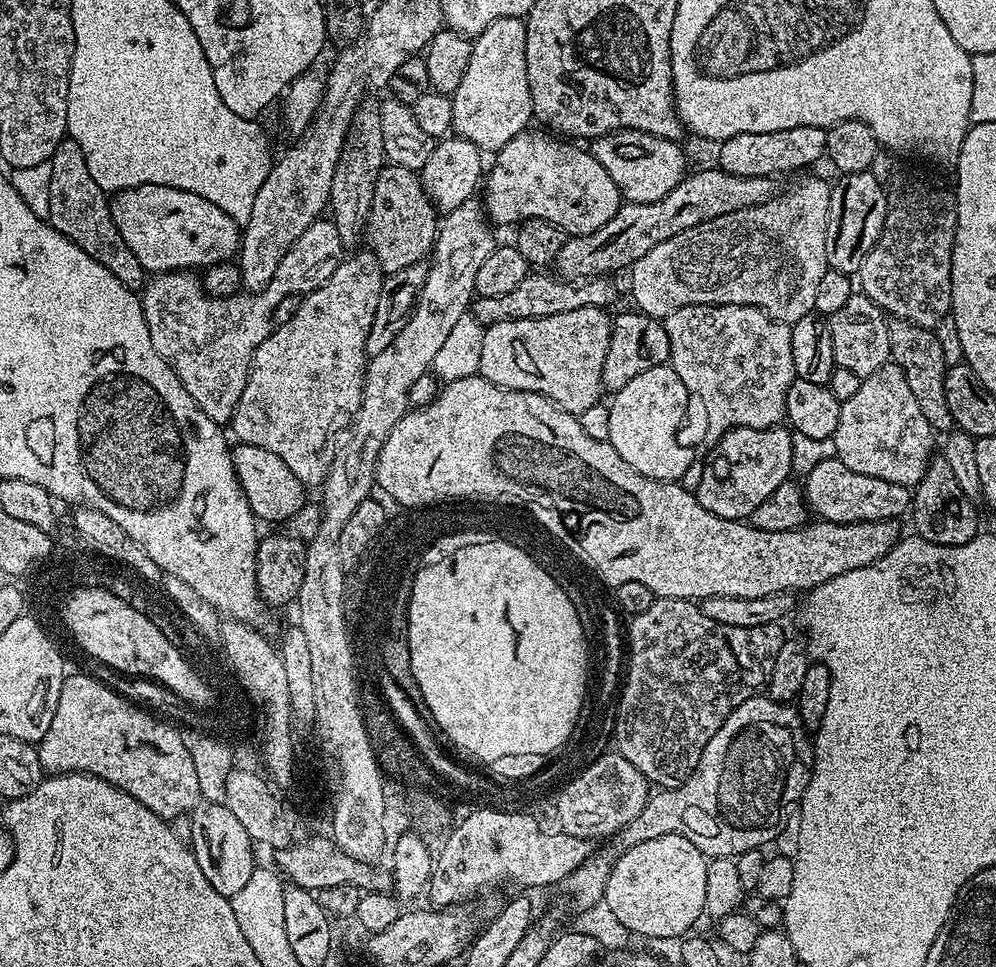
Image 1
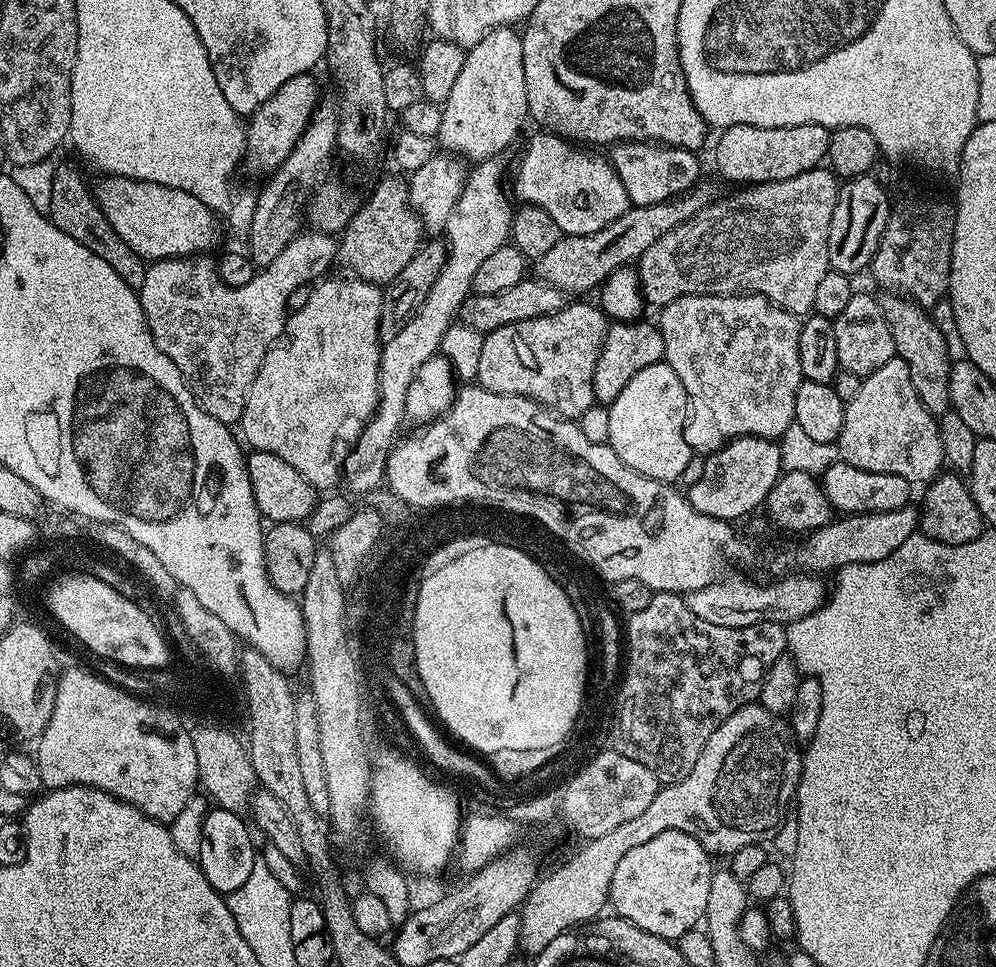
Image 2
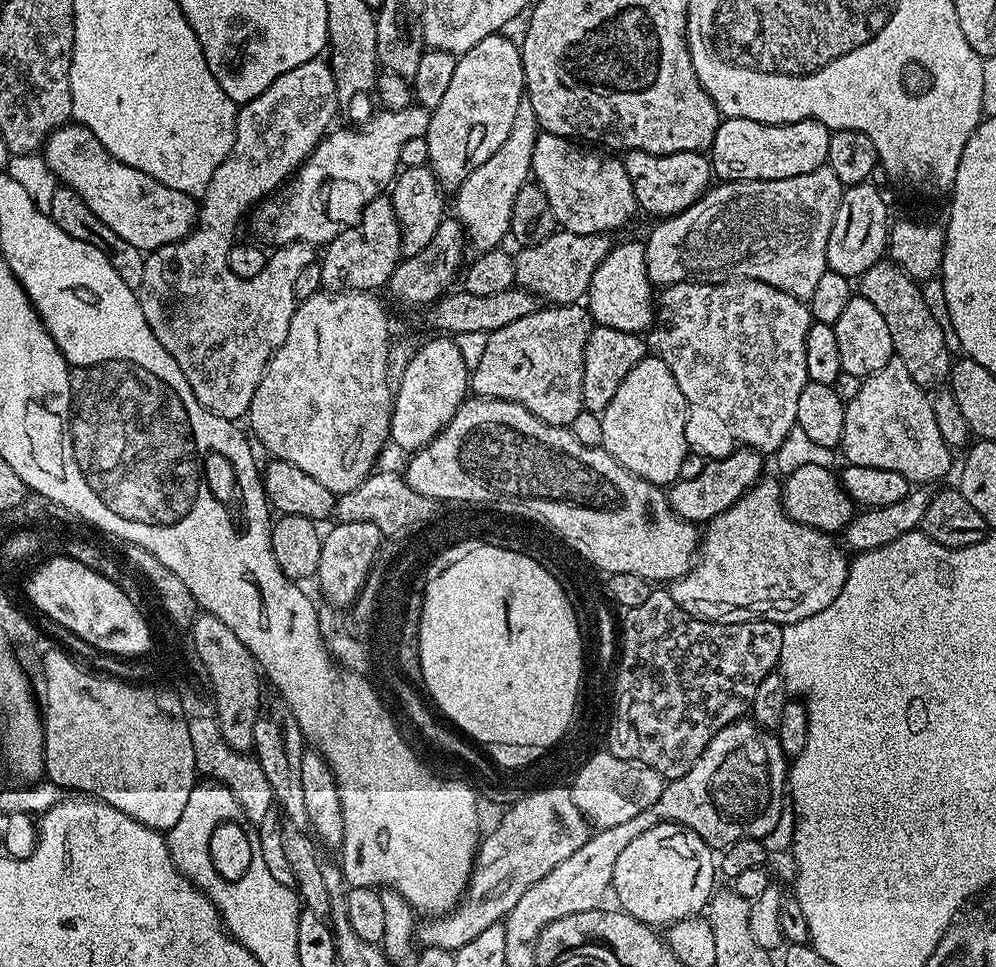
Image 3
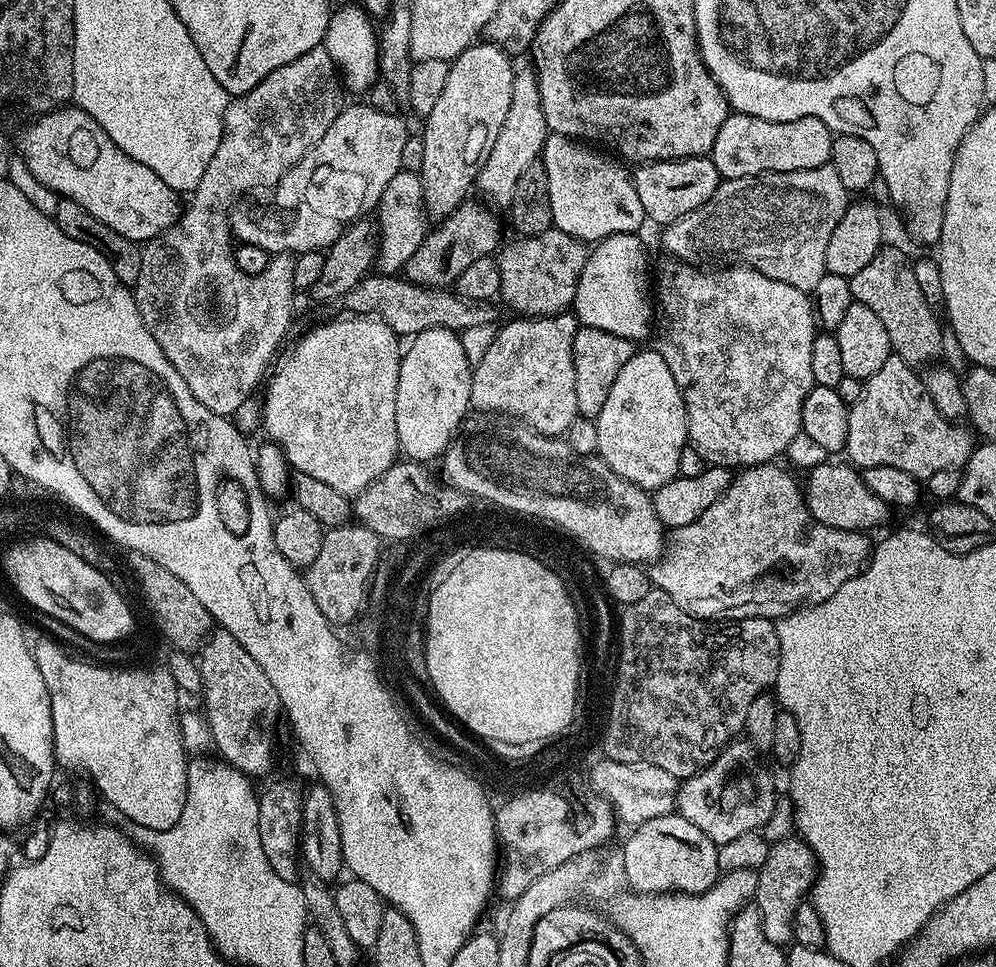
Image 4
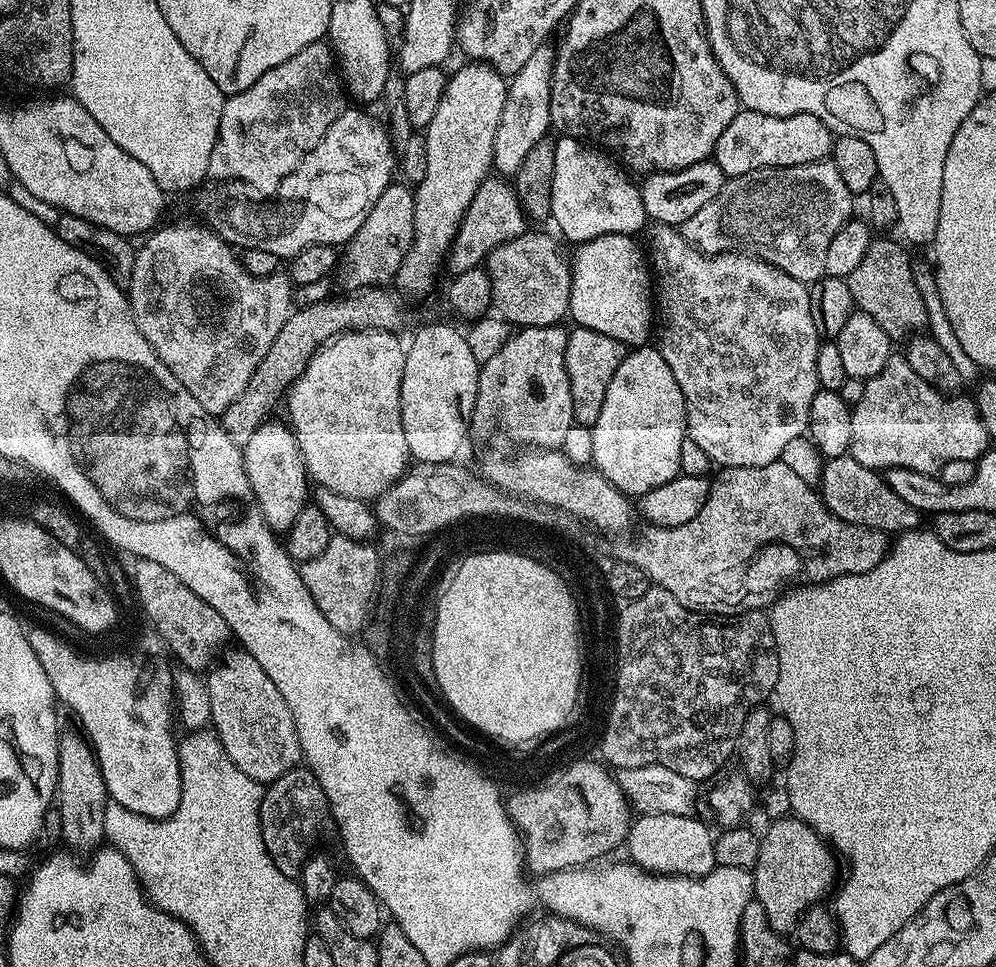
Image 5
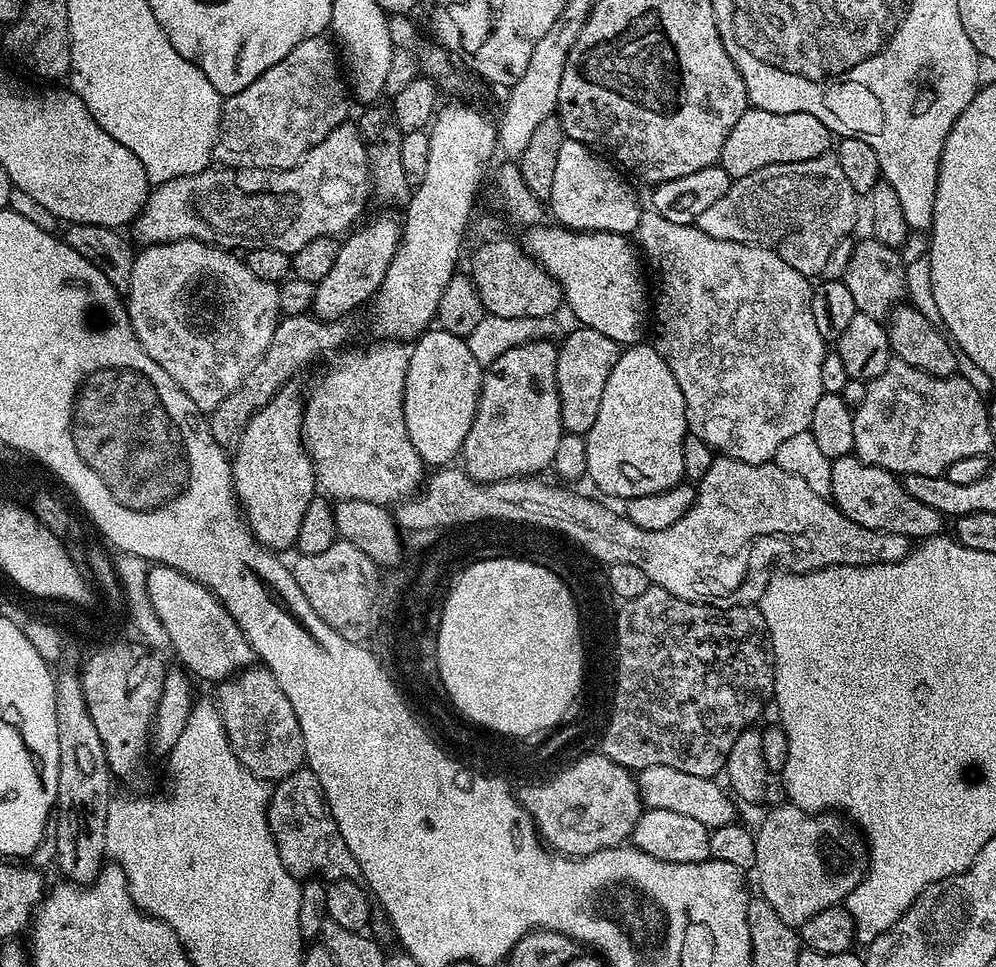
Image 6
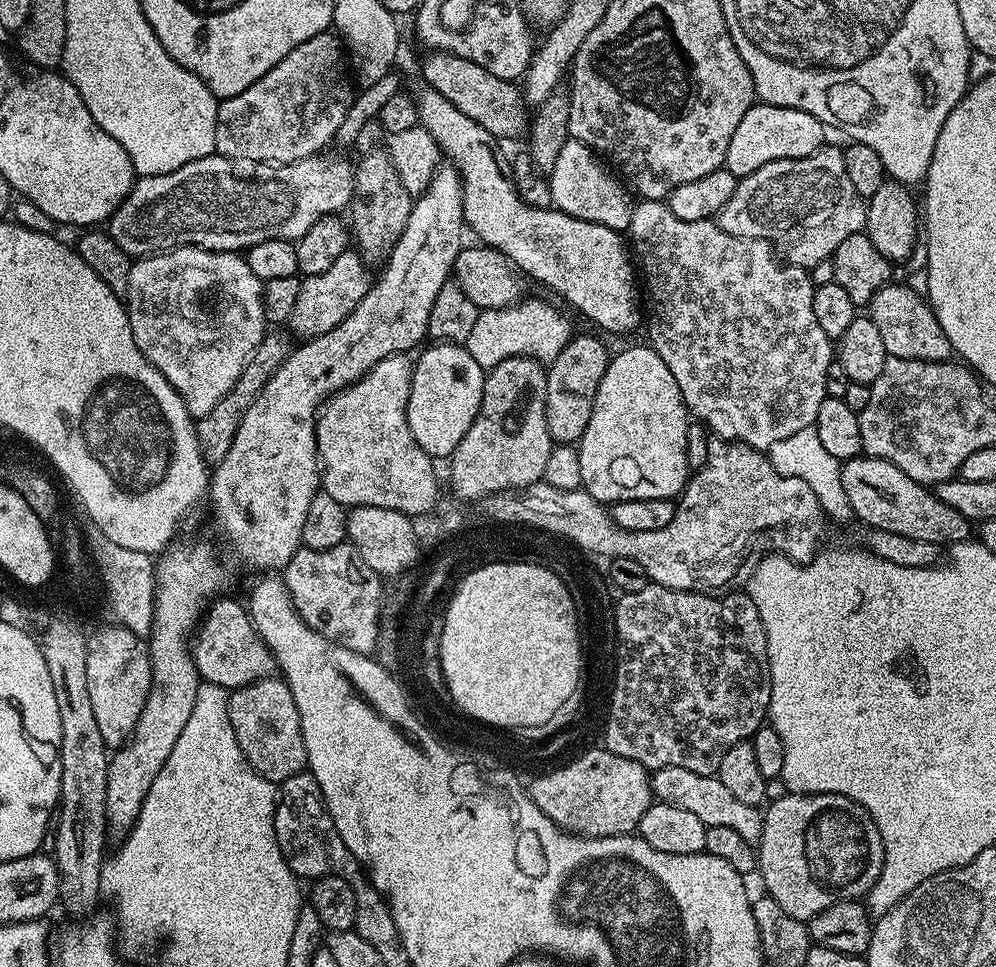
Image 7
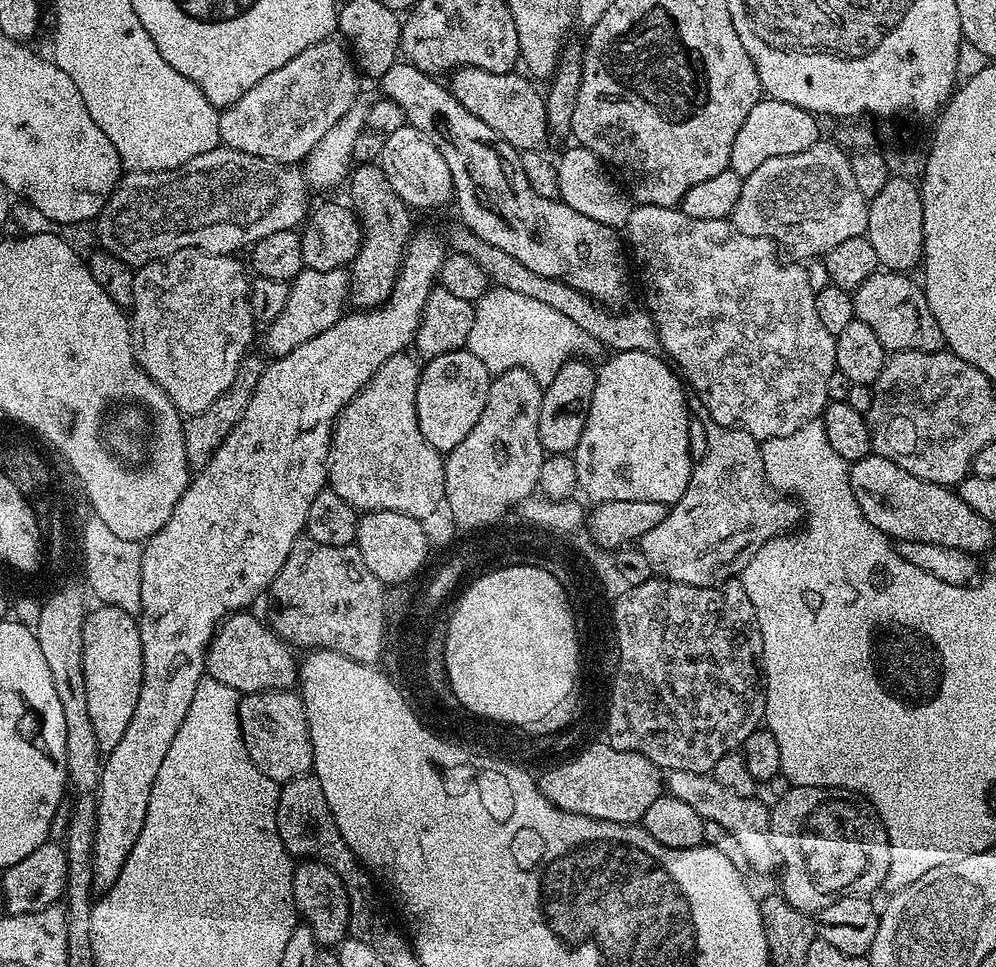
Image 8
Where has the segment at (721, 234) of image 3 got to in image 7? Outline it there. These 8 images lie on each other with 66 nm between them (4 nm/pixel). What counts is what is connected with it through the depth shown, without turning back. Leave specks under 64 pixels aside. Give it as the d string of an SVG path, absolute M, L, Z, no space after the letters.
M825 146L806 158L790 158L778 162L766 162L754 174L739 177L734 194L726 206L715 216L716 225L734 238L764 240L772 245L787 263L811 270L816 263L829 259L850 238L850 234L865 231L867 210L865 197L854 190L846 175L844 153L838 147Z

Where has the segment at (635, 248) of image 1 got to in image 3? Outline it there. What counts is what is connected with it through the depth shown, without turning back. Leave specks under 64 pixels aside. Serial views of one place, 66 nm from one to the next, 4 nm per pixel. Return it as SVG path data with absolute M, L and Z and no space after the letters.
M557 230L550 238L546 238L546 242L529 248L521 247L520 253L515 253L516 284L552 306L579 304L587 297L594 270L598 270L608 251L614 247L612 239L611 235L602 232L574 234Z

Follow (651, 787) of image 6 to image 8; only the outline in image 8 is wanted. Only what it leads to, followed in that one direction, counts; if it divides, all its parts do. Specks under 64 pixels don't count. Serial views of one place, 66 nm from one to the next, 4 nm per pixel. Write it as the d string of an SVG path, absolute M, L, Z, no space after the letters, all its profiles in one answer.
M690 770L668 772L666 792L667 795L694 806L694 810L698 810L698 814L703 820L719 822L724 829L730 830L730 834L734 834L735 840L742 842L742 850L746 853L746 862L753 873L755 871L774 871L773 873L777 871L778 857L776 851L772 848L772 839L768 829L769 805L763 804L755 796L738 798L738 794L730 794L730 790L718 786L718 782L713 780L711 775L702 772L691 772Z

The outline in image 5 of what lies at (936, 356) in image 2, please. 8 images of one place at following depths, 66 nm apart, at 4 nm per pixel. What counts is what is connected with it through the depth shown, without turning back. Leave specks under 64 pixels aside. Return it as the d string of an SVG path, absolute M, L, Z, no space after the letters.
M873 239L862 262L847 277L850 294L854 294L857 309L870 314L870 318L874 318L874 322L878 322L878 326L882 326L882 330L886 330L886 334L894 342L907 341L928 322L922 294L918 294L918 286L914 286L914 260L913 257L908 257L907 251L909 249L899 239Z

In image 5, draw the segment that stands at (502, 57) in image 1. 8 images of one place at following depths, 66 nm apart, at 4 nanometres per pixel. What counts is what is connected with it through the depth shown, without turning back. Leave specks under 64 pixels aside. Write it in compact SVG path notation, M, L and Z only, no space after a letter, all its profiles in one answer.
M464 62L456 73L451 73L448 76L448 85L442 94L442 102L438 102L438 111L434 113L434 118L430 118L426 131L423 133L424 145L426 146L426 174L414 188L414 238L410 250L406 254L406 258L402 262L402 266L398 270L396 279L394 281L395 287L399 289L405 297L413 298L412 296L424 296L436 284L436 263L440 264L443 258L446 257L450 251L452 240L455 238L456 231L459 230L459 224L466 214L467 207L474 199L475 191L478 190L479 184L482 183L485 177L489 175L492 168L492 151L494 150L494 134L496 127L500 124L502 118L502 106L504 105L504 95L508 93L508 80L501 76L495 68L483 62Z

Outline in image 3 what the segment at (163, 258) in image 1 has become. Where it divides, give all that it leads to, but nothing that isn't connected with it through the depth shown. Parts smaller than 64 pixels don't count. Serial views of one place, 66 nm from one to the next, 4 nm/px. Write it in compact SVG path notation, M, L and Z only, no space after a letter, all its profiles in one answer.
M69 122L51 132L43 146L42 155L57 181L63 187L73 188L82 202L86 202L86 206L90 206L90 210L98 214L98 218L102 218L102 222L106 222L106 226L110 226L110 230L118 234L118 238L130 242L130 246L134 246L139 252L147 254L156 248L178 242L196 226L198 204L193 197L182 194L182 190L170 190L170 186L162 186L162 182L150 178L150 174L134 170L134 166L126 166L126 162L118 162L118 158L110 156L102 142L98 142L98 138L90 134L90 130L78 123Z

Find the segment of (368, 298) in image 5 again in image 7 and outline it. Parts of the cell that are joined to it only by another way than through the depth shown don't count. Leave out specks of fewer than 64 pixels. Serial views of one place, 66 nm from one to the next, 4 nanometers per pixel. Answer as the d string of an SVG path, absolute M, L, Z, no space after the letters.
M272 330L265 335L264 343L246 362L242 374L238 374L238 382L234 382L234 386L228 391L226 398L222 398L222 402L218 402L218 406L214 406L214 410L210 410L210 414L196 420L198 442L204 451L205 460L218 462L222 458L226 458L226 450L230 450L230 442L234 442L234 434L238 434L238 426L242 422L246 410L250 410L254 398L258 398L258 394L262 394L262 386L266 386L266 382L270 382L274 370L278 370L278 366L282 366L282 362L288 356L290 343L288 344L287 338L280 332L283 331Z

